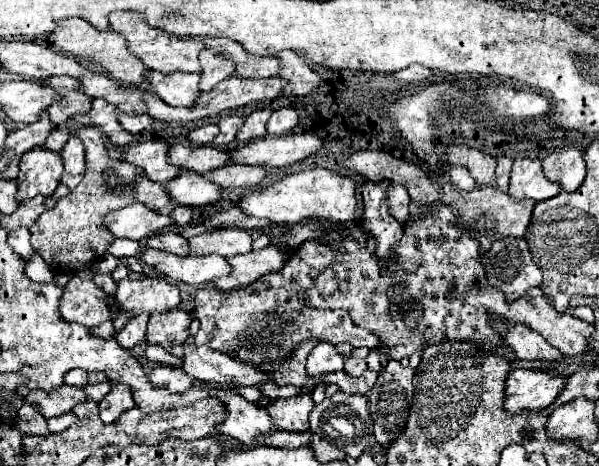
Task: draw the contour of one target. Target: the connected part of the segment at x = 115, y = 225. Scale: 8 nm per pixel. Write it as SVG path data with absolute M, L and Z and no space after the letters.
M133 203L127 205L119 211L111 211L103 217L103 225L115 235L115 237L125 237L125 239L147 239L153 233L159 233L167 227L173 225L171 217L159 215L145 205Z

